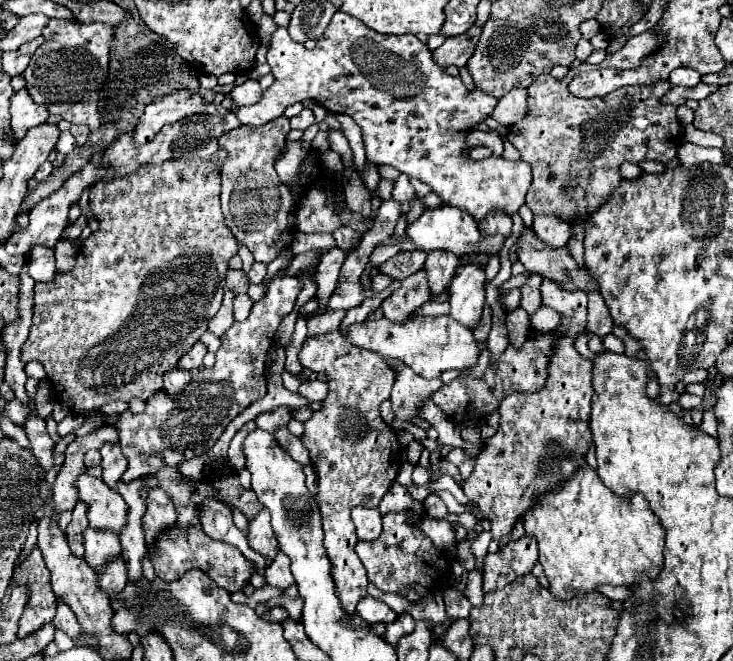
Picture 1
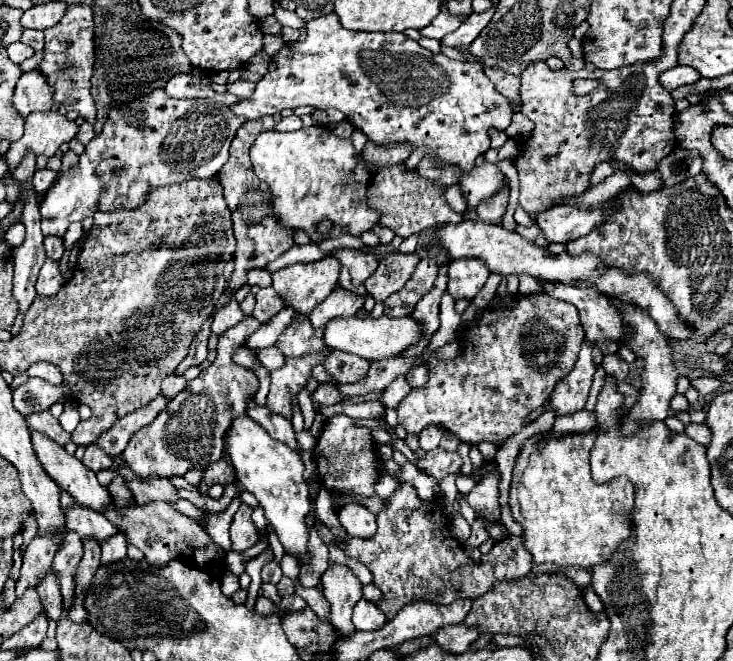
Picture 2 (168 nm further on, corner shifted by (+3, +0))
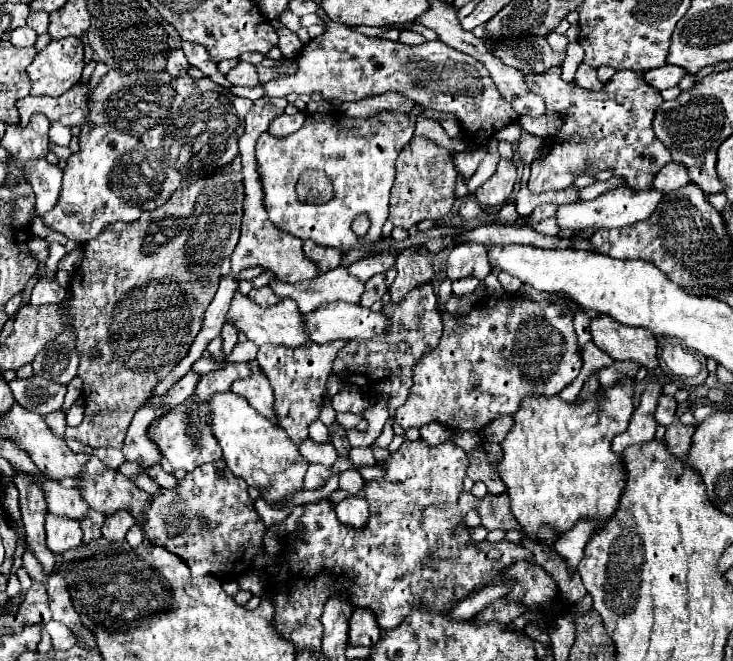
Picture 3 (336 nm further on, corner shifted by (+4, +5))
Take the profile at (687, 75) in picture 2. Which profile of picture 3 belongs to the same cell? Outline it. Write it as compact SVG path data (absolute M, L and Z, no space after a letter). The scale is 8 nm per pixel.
M663 65L659 69L651 69L645 73L645 79L651 87L655 89L669 89L669 87L675 87L683 77L687 75L685 69L679 69L677 65Z

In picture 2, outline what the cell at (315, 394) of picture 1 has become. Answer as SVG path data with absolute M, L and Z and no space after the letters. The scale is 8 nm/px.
M320 384L318 390L314 392L314 398L324 404L324 406L332 406L332 404L340 404L344 400L344 394L338 392L336 386L330 386L330 384Z

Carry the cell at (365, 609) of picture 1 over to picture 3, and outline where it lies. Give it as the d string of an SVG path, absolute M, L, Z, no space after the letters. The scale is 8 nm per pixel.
M355 607L349 619L351 645L375 645L381 639L381 627L375 621L375 613L367 607Z

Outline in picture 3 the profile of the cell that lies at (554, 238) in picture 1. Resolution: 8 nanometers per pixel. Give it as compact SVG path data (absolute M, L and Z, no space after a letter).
M617 187L617 189L611 189L591 201L577 201L577 203L569 203L569 205L559 205L555 217L557 217L559 229L563 229L563 231L595 231L595 229L607 229L607 227L609 229L611 227L625 227L625 225L633 225L637 221L647 219L655 211L655 205L659 205L661 197L663 195L653 189L635 191L629 187Z

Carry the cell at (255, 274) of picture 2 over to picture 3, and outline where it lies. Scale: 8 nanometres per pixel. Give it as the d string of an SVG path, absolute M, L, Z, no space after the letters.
M343 265L315 277L315 281L301 281L301 283L289 284L273 279L269 287L280 298L293 297L299 305L299 311L309 315L317 307L333 301L347 301L347 303L359 303L361 295L365 291L361 281L355 281L347 273Z

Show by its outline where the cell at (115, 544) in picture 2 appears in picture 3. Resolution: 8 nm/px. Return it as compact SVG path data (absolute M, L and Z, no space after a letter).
M113 513L111 517L105 517L105 525L101 531L107 541L123 541L133 525L135 523L131 521L129 513Z

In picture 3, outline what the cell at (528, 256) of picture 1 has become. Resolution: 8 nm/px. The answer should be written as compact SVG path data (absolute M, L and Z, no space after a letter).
M599 313L591 319L593 343L613 359L631 359L647 369L657 367L657 339L649 329L627 327Z

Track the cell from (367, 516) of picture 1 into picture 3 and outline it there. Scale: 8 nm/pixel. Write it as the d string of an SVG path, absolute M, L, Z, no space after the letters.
M347 497L341 503L335 505L335 513L339 517L339 521L347 527L353 529L361 529L367 519L369 519L369 511L367 511L367 501L365 499L357 499L357 497Z

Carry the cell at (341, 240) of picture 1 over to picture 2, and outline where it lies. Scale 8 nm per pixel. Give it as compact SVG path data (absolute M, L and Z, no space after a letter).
M336 250L336 258L350 270L354 286L360 286L378 268L378 260L372 254L360 250Z

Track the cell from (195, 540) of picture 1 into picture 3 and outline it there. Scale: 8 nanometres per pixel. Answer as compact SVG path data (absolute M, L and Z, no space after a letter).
M91 457L91 459L89 459L85 471L81 473L81 481L79 481L77 487L79 487L79 491L83 493L83 497L87 499L87 503L89 503L91 509L95 509L95 511L99 511L99 513L103 513L103 515L113 515L115 511L123 509L123 511L129 511L131 517L133 517L139 525L143 525L143 521L145 521L145 517L147 517L147 511L151 509L151 501L153 501L151 495L145 493L143 489L139 489L133 479L123 477L123 475L121 475L119 471L115 471L115 469L107 469L97 457Z

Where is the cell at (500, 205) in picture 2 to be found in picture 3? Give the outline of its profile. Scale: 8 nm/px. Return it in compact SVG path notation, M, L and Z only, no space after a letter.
M501 159L499 165L497 165L497 171L493 173L493 177L489 181L485 181L475 191L475 199L483 207L499 207L509 199L515 181L517 181L517 171L515 171L513 159L509 159L509 161Z

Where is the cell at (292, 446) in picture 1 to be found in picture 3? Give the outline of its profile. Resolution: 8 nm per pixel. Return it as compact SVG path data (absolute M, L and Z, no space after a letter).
M255 361L249 363L251 365L251 377L235 381L231 385L231 391L235 395L241 395L243 399L247 399L247 403L257 409L265 419L269 419L273 425L277 423L277 415L273 411L273 389L267 381L267 377L261 373L259 365Z

